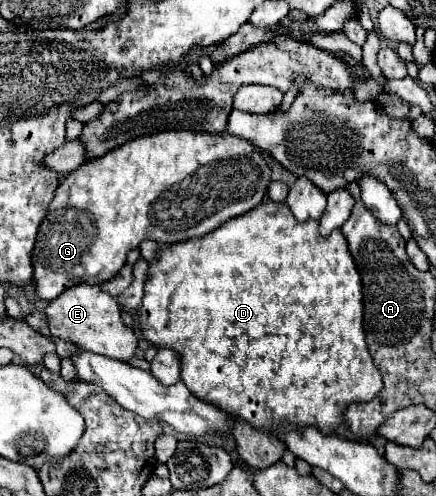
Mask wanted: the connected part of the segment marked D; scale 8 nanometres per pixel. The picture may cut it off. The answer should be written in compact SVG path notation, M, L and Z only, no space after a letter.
M266 202L256 206L254 210L228 220L226 224L218 226L218 230L202 236L190 238L178 244L164 244L156 254L156 262L149 265L146 284L144 284L144 298L138 314L138 326L142 336L158 346L170 348L180 358L180 376L182 382L190 388L190 392L206 402L218 402L218 406L226 406L230 414L238 414L244 422L252 424L258 430L272 430L278 422L294 422L302 426L316 426L322 434L334 434L344 424L344 410L352 402L370 402L382 390L382 376L378 368L372 364L368 354L368 346L364 342L364 328L362 328L362 284L360 274L350 258L350 250L346 246L346 238L342 238L340 230L334 230L328 238L318 234L318 222L298 222L290 212L288 204Z

